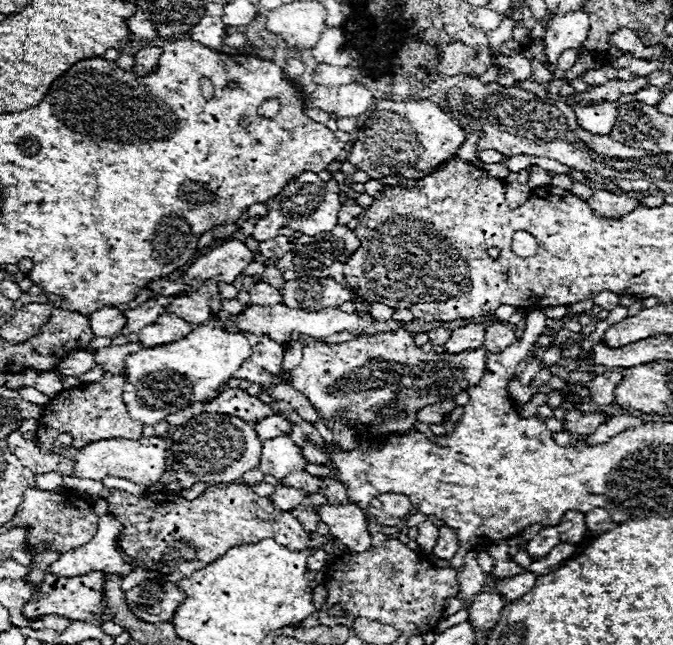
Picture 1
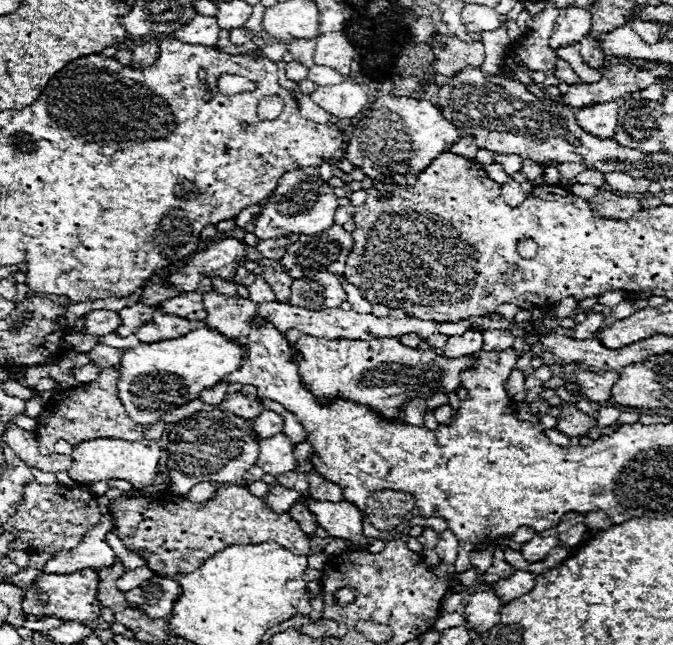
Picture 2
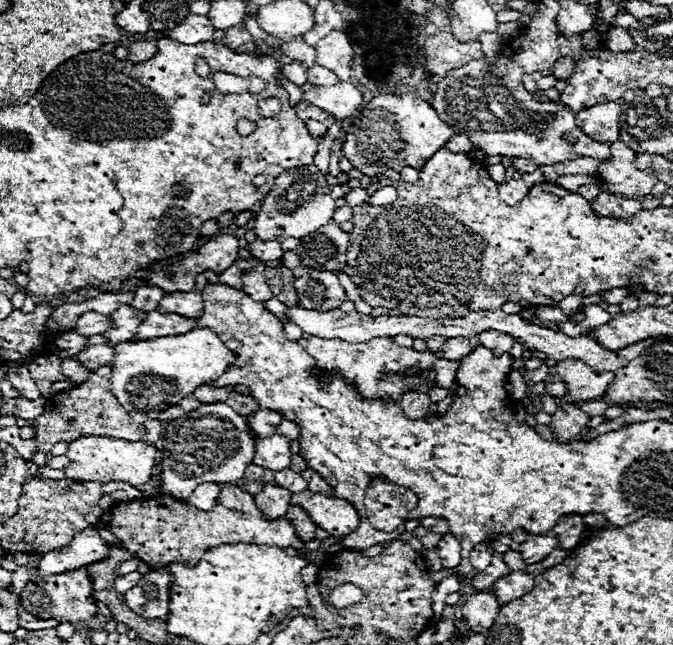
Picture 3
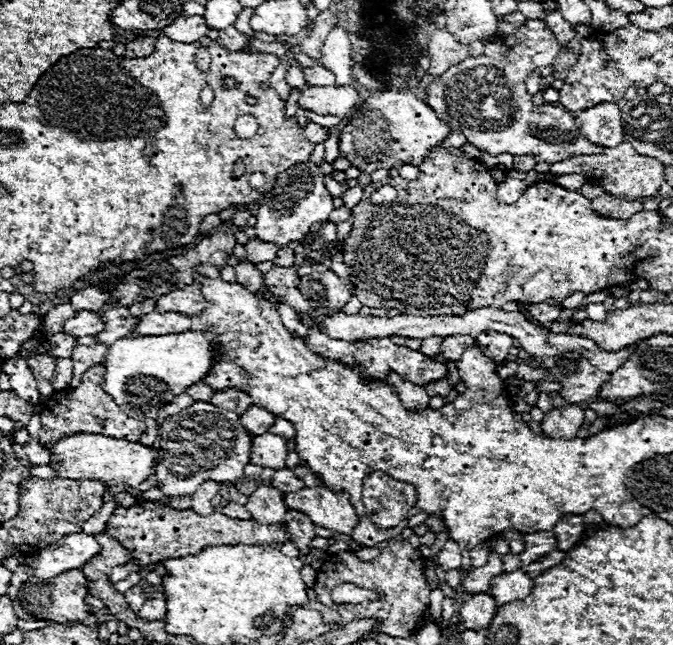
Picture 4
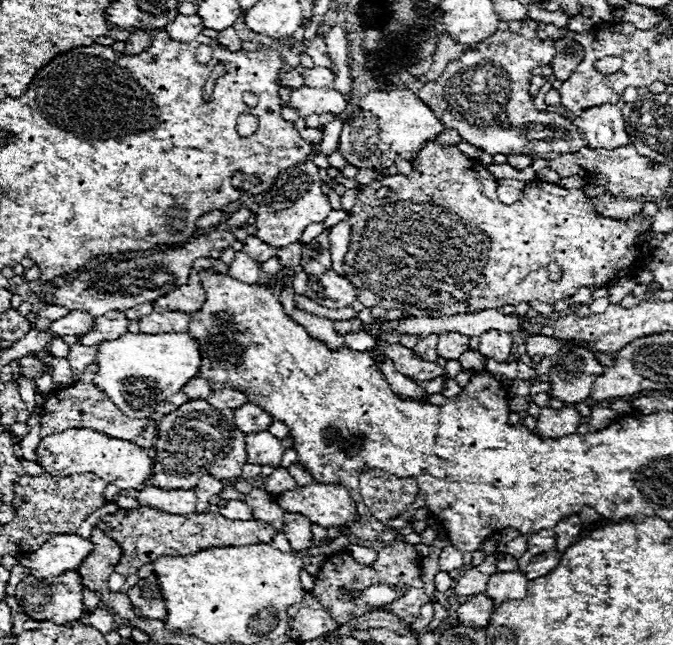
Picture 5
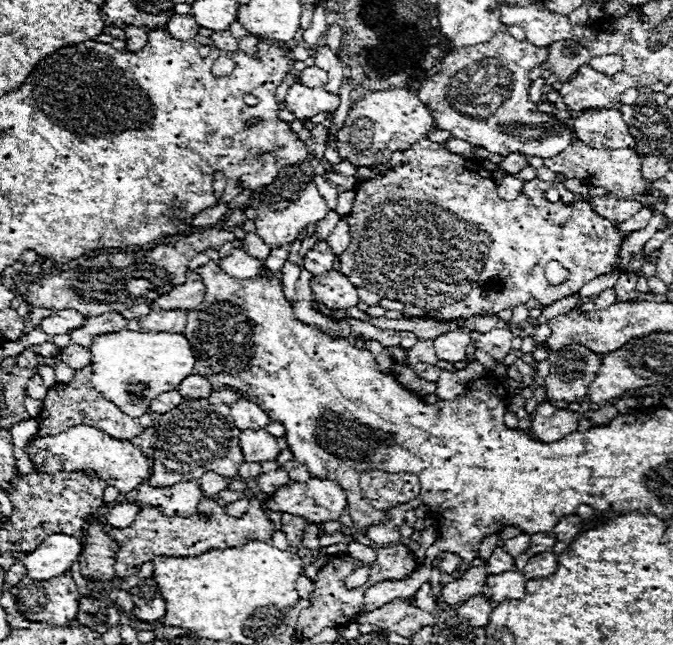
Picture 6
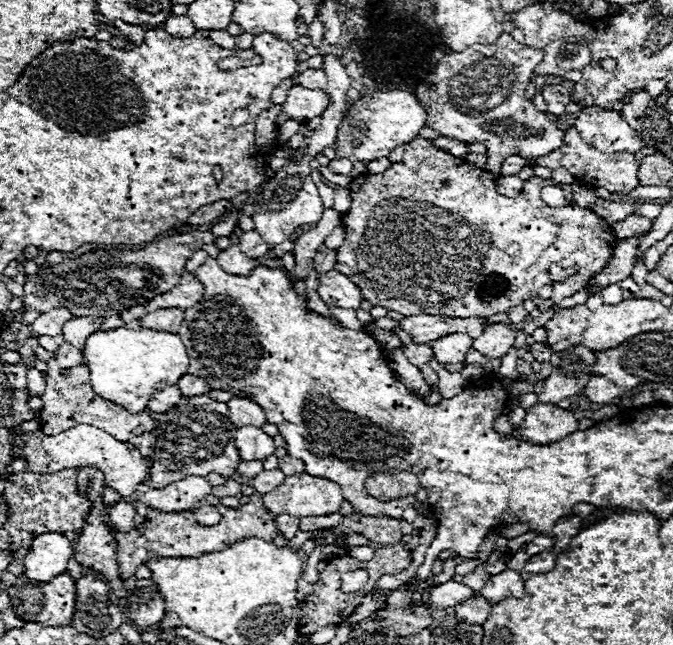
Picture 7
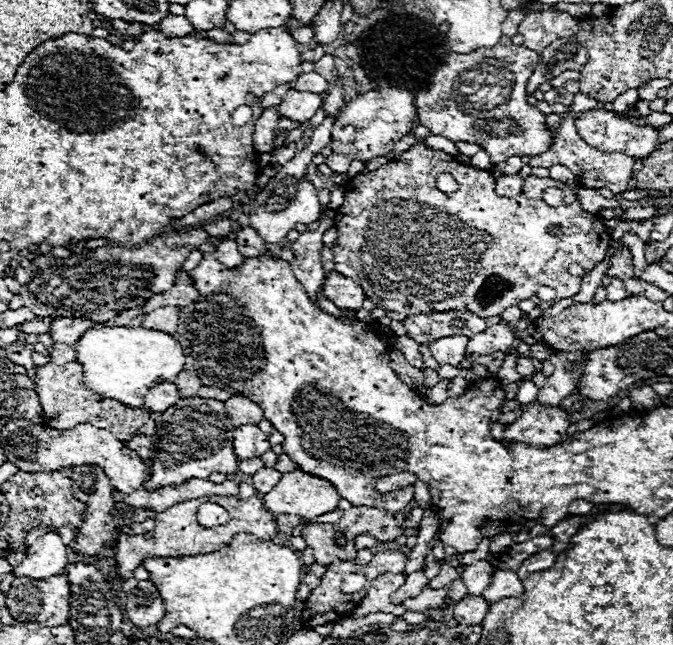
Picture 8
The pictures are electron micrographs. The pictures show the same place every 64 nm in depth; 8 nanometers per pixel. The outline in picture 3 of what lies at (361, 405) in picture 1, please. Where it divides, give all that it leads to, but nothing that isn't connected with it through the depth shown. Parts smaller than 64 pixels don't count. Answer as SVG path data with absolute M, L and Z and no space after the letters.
M304 334L298 340L298 344L314 358L316 362L314 372L324 374L336 370L366 400L400 402L406 392L428 394L432 388L450 390L456 382L456 370L460 366L460 362L436 358L428 350L420 352L420 350L398 346L392 338L374 338L368 342L346 344L344 340L326 340L326 338Z

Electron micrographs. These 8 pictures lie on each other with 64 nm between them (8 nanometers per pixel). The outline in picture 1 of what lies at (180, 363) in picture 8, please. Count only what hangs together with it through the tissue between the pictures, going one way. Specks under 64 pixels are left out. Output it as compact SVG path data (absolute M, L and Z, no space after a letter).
M196 326L186 338L162 344L156 348L142 348L126 360L124 400L134 420L156 424L168 414L188 408L196 402L214 400L220 388L236 374L236 370L252 354L252 346L242 332L228 332L224 328Z

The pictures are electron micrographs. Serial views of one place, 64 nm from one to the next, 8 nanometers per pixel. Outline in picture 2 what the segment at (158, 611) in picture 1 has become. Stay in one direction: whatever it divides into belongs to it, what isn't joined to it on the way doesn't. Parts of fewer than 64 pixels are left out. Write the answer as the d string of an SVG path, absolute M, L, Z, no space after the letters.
M154 576L146 580L142 586L126 592L126 600L132 608L144 612L148 618L170 618L176 600L180 598L182 588L168 578Z

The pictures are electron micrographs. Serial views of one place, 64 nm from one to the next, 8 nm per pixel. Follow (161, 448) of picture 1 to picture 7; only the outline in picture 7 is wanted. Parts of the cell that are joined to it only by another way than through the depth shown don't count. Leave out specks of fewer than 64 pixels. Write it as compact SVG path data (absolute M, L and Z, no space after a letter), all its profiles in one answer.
M78 424L56 436L44 436L40 430L26 436L14 436L14 458L18 456L26 458L30 472L60 472L66 468L82 466L98 468L104 474L106 486L114 488L122 496L130 496L138 484L148 480L150 472L146 458L130 442L120 442L108 432L88 424Z

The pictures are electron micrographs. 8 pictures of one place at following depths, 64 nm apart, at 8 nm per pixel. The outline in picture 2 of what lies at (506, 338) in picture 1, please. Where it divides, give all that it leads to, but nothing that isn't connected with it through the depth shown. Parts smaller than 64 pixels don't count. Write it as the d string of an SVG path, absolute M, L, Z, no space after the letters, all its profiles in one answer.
M488 328L484 330L484 348L488 352L502 352L514 344L514 334L502 328Z

